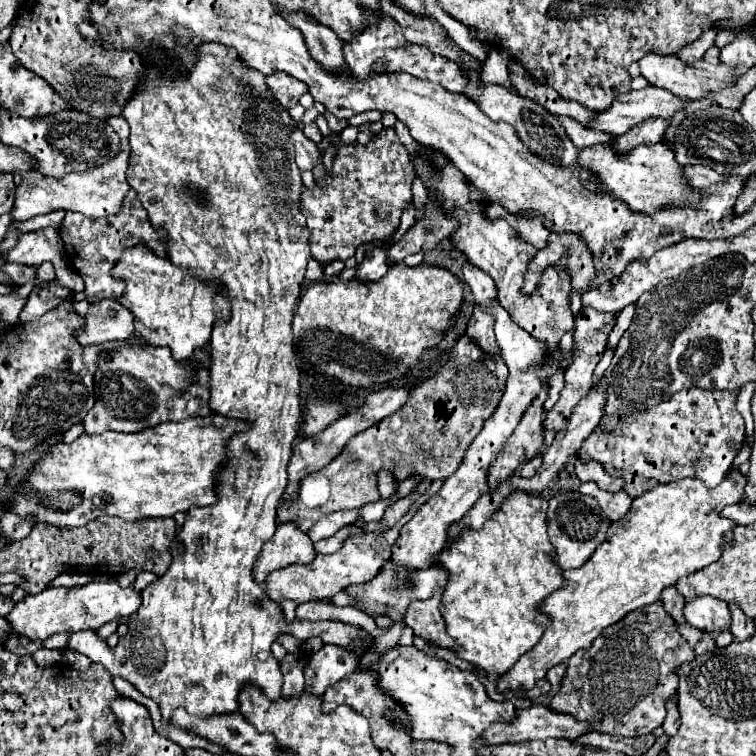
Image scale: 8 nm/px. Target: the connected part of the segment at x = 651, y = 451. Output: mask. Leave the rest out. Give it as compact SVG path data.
M681 390L629 420L619 414L605 418L583 442L579 454L585 460L601 462L609 476L621 478L625 482L623 490L631 498L641 496L655 484L667 484L669 480L687 476L699 476L709 488L715 488L745 442L745 424L735 410L735 402L737 392Z

